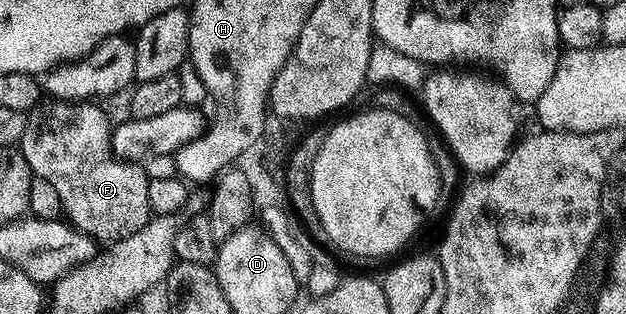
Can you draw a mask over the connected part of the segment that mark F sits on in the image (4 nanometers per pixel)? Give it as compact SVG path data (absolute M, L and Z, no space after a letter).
M43 100L36 109L26 115L26 127L20 143L24 160L30 166L35 179L43 178L54 189L58 202L62 205L65 217L71 226L90 235L102 244L113 244L140 232L144 224L152 217L148 204L148 184L150 179L146 171L137 162L124 162L115 154L110 143L112 122L106 119L101 105L90 100L64 102L61 100Z

